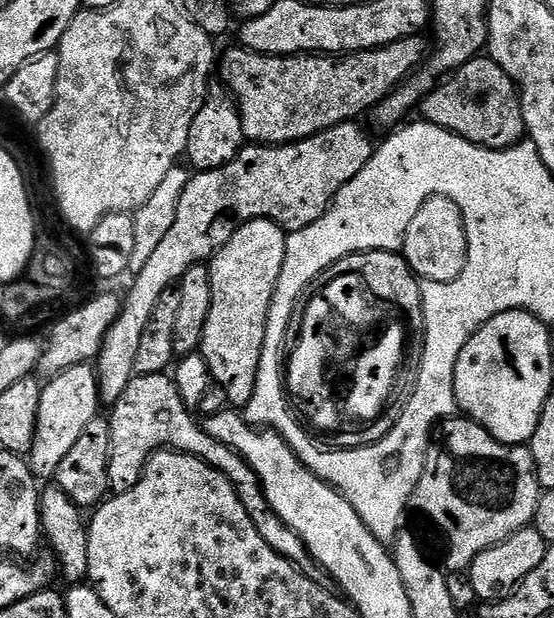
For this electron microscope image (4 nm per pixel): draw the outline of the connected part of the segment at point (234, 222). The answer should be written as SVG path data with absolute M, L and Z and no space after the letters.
M358 121L341 123L299 143L287 143L285 147L246 145L228 165L191 174L180 197L180 206L176 208L172 229L168 229L164 241L160 241L152 257L148 257L144 269L133 276L134 284L122 299L122 312L102 342L96 370L98 398L103 404L120 401L124 389L134 380L136 353L140 353L144 325L148 325L160 297L177 285L188 269L213 259L236 228L253 219L271 219L289 233L312 225L326 214L340 189L344 189L374 155L376 143L370 140L362 125Z

